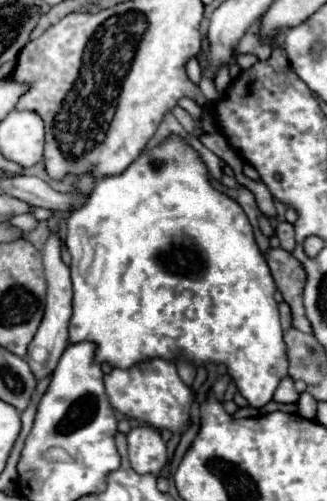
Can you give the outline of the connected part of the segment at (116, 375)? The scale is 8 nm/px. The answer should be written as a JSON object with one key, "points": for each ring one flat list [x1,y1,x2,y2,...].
{"points":[[151,358,139,362,131,368,113,368,111,374,105,376,105,390,109,394,109,402,115,410,129,418,137,418,147,422,149,426,161,430,167,428,175,434,181,434,185,422,189,420,191,406,191,388,185,386,177,374,177,366,171,360]]}

